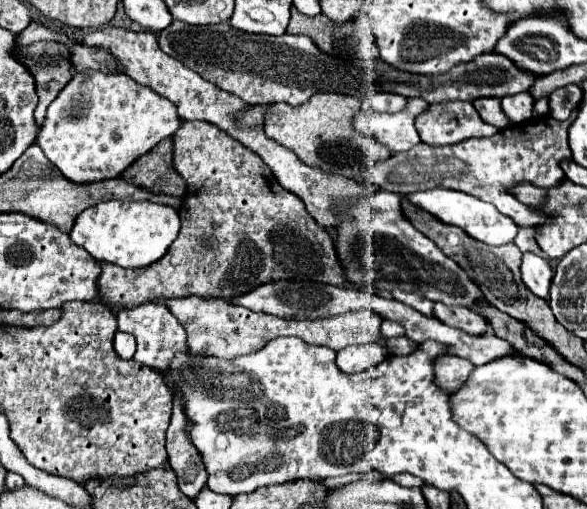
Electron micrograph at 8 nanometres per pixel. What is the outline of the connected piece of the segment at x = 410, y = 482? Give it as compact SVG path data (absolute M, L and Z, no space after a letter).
M396 474L396 476L392 476L392 480L406 488L420 488L424 484L420 478L412 476L412 474Z

